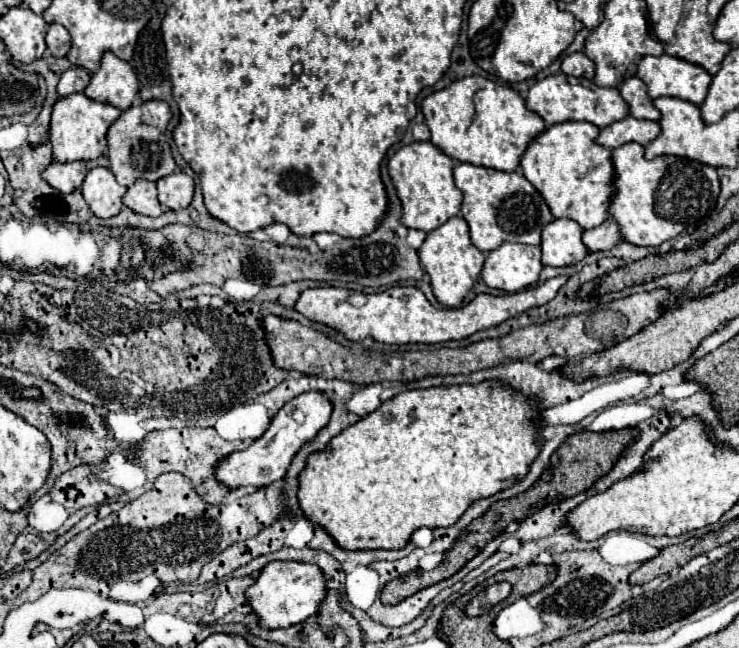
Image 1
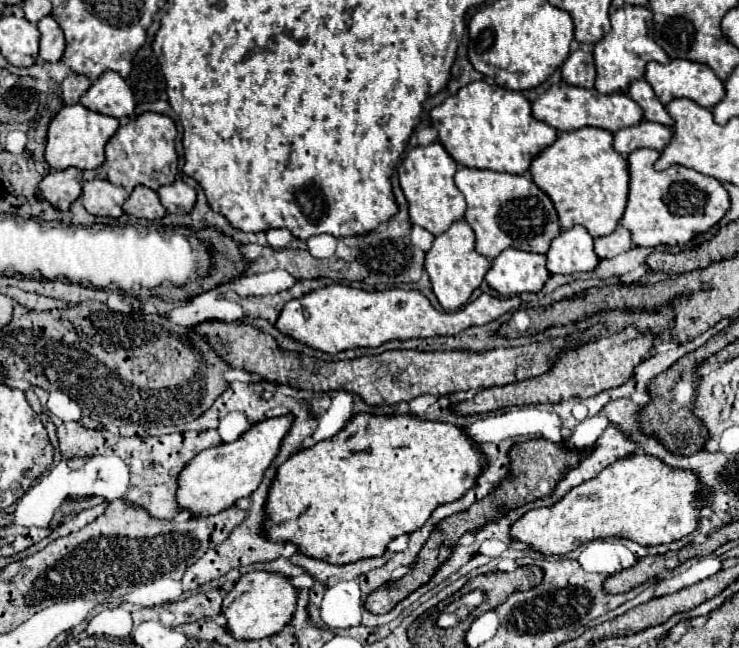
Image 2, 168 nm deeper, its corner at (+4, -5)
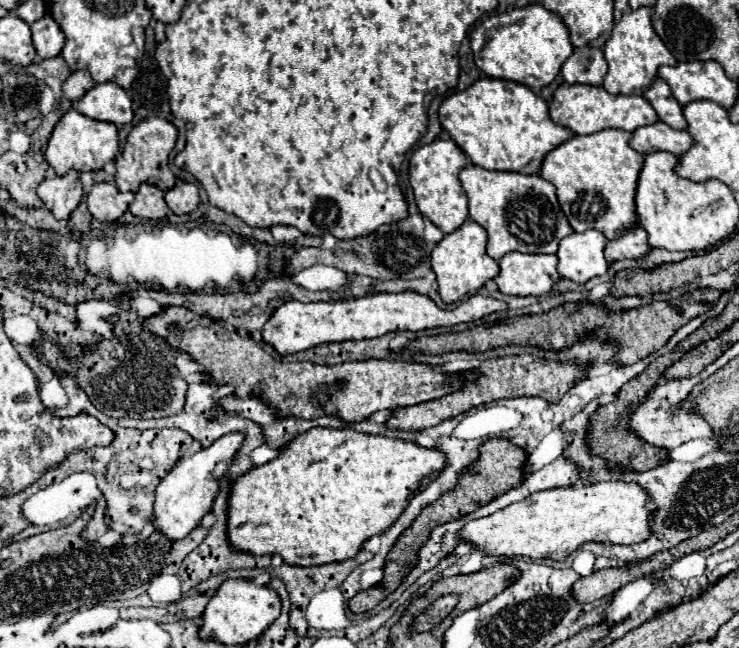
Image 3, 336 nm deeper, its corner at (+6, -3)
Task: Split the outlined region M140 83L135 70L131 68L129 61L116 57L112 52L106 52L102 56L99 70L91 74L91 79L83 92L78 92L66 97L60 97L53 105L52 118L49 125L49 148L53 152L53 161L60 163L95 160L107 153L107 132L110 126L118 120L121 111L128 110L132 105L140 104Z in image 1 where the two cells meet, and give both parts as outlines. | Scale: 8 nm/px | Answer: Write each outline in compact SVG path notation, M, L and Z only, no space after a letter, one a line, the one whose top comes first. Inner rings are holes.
M112 52L102 56L99 70L91 74L84 95L95 102L110 104L121 111L140 104L140 83L129 61L116 57Z
M83 92L60 97L53 107L49 125L49 148L53 152L53 161L89 161L107 153L107 132L121 115L119 108L95 102L87 98Z

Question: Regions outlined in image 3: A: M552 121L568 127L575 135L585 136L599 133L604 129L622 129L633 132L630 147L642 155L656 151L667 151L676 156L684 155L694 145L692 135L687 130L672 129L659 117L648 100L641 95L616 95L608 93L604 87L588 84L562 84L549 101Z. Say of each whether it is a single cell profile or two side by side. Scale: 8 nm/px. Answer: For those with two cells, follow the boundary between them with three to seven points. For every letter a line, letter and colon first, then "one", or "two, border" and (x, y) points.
A: two, border (659, 120), (652, 124), (640, 126), (632, 131)

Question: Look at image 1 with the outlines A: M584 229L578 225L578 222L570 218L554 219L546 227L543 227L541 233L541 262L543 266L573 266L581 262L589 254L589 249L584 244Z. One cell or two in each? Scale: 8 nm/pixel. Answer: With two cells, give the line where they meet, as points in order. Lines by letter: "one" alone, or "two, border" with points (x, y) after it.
A: one

